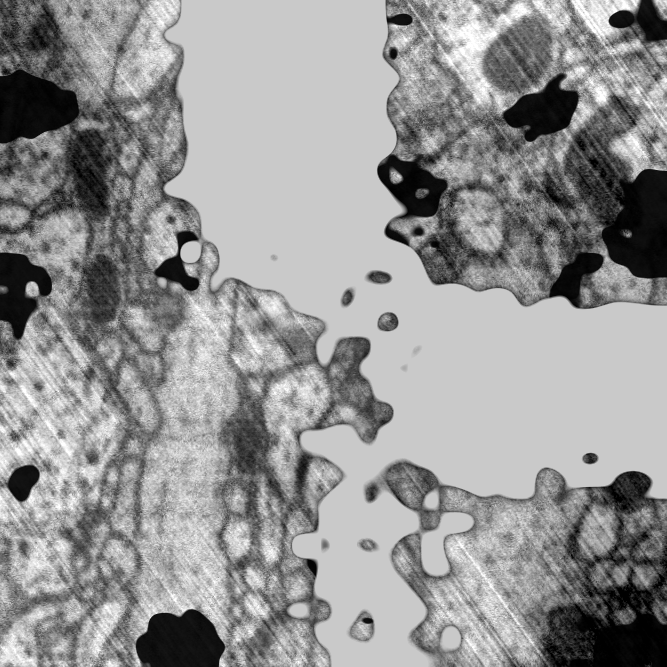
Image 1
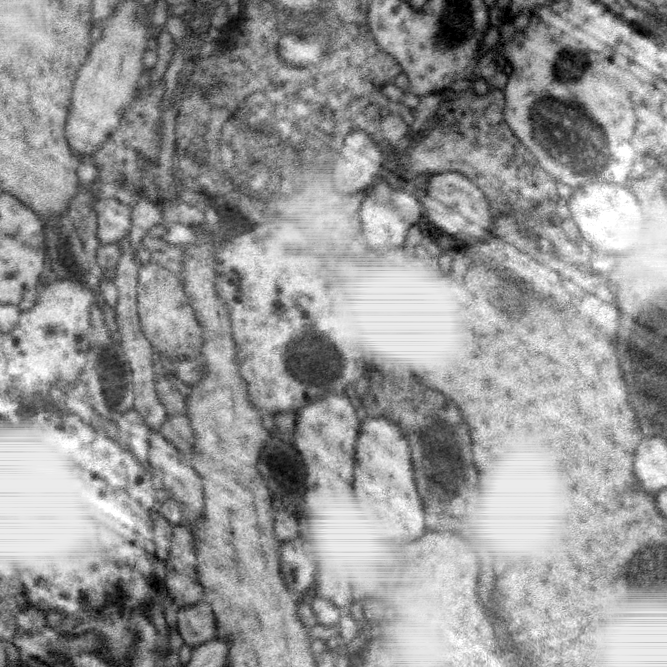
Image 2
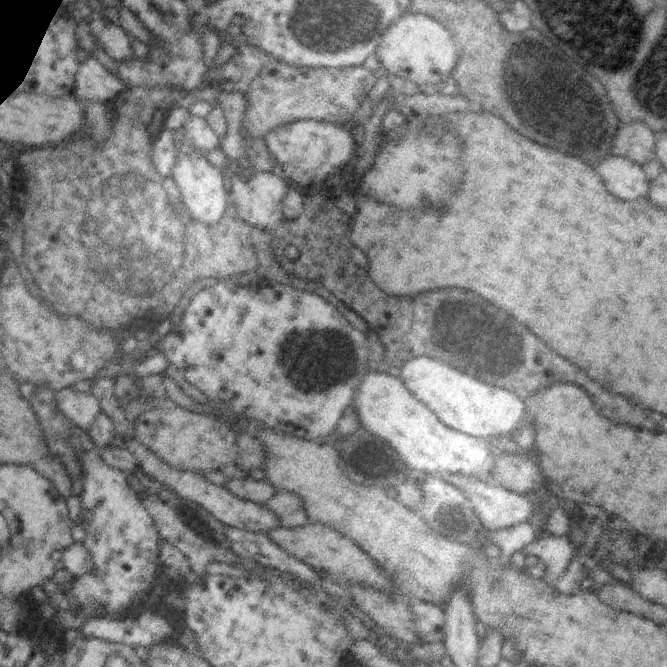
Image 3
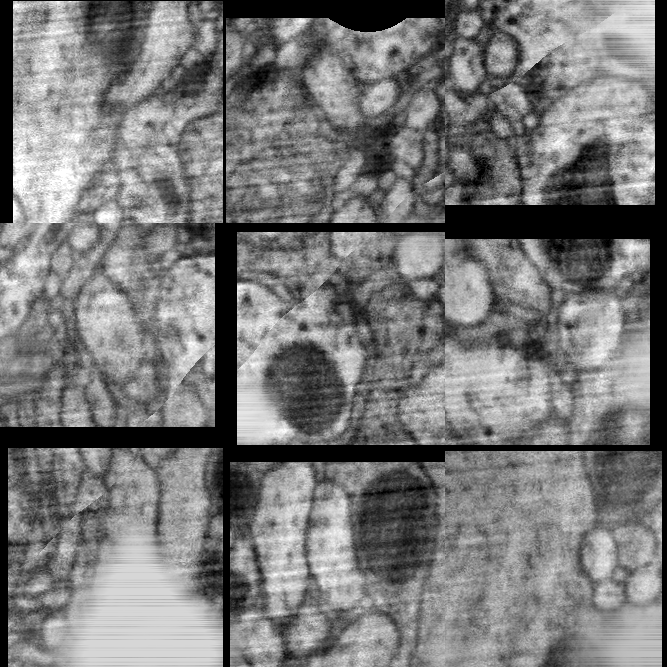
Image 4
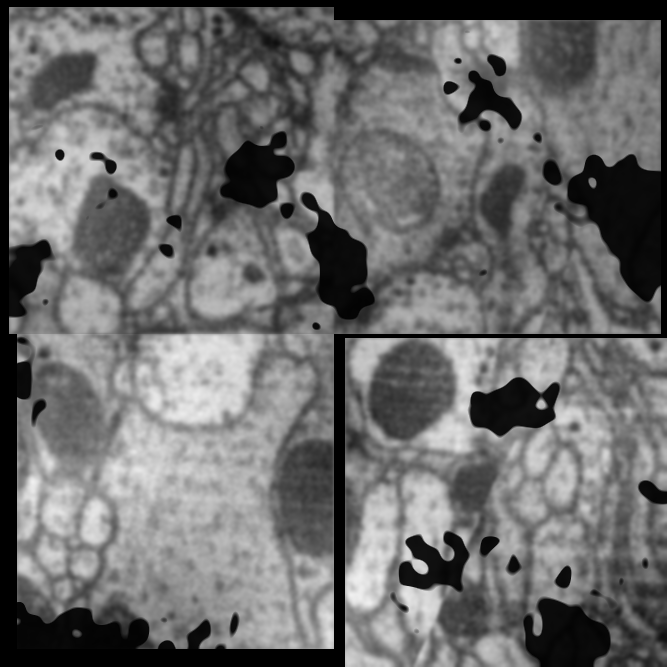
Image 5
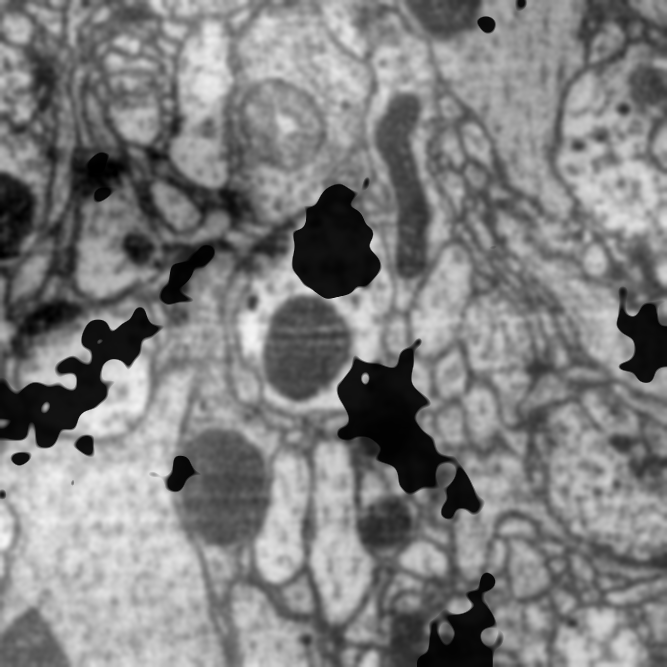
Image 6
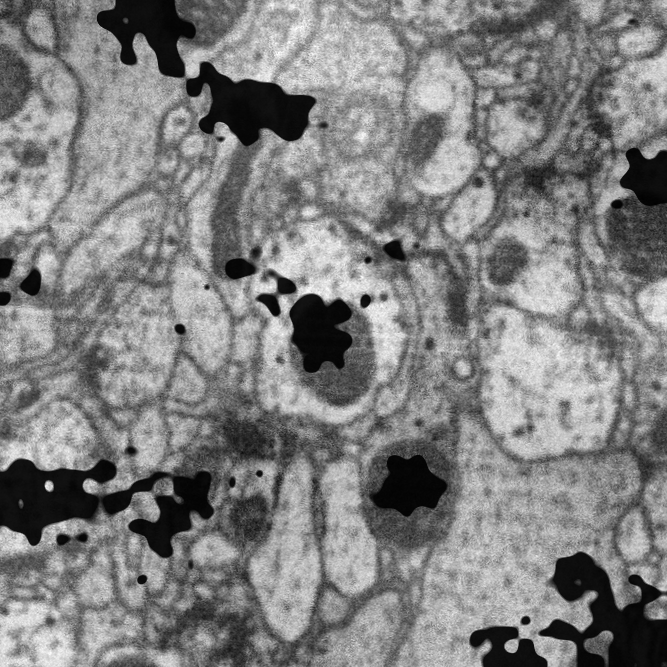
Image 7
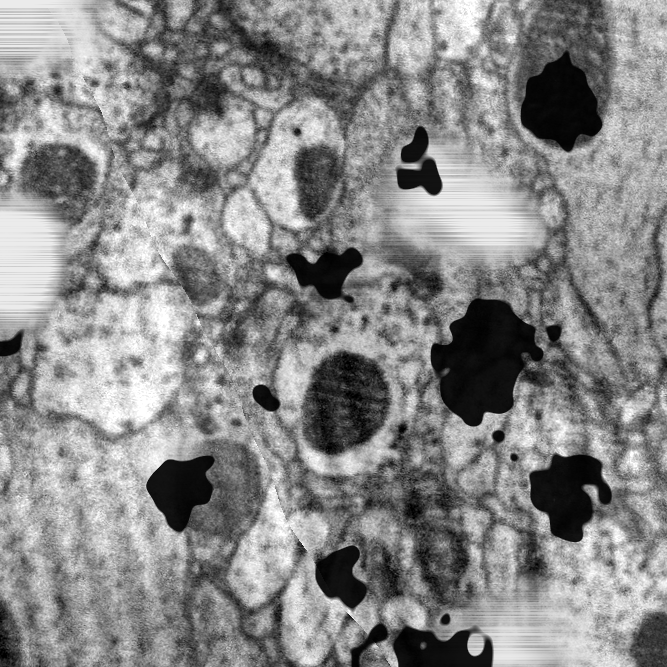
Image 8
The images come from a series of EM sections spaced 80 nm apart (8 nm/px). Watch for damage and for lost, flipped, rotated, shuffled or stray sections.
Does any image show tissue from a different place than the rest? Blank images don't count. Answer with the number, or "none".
none

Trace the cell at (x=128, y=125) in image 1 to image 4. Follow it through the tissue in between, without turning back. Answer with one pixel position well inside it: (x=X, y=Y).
(x=106, y=220)

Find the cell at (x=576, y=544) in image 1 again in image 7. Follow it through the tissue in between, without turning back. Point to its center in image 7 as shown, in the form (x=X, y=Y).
(x=633, y=540)

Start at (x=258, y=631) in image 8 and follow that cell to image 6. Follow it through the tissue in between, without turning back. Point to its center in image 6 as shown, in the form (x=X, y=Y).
(x=298, y=597)

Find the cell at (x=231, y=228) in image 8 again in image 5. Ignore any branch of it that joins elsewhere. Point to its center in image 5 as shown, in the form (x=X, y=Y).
(x=297, y=254)

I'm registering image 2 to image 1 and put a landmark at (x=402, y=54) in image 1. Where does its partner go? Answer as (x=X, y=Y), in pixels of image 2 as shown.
(x=340, y=62)

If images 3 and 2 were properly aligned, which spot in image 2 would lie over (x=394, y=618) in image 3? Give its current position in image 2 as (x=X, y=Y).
(x=181, y=590)

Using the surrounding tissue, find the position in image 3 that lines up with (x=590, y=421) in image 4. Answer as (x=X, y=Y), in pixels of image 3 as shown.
(x=496, y=94)

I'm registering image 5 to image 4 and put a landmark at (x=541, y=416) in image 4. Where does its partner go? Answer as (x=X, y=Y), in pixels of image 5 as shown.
(x=149, y=384)

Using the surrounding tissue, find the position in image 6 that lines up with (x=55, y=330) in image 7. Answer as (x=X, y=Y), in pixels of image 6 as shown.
(x=580, y=332)

